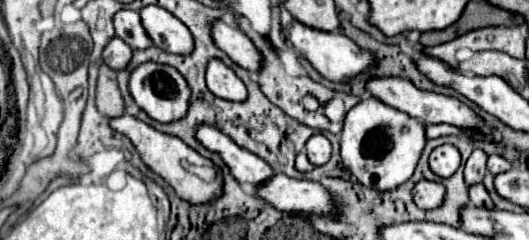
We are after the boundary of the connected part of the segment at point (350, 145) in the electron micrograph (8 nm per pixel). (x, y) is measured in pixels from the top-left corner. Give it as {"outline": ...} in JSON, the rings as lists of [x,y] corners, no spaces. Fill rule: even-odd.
{"outline":[[[377,97],[363,99],[345,117],[345,127],[343,127],[343,133],[341,133],[341,159],[343,159],[343,165],[365,187],[371,187],[371,189],[377,189],[377,191],[393,191],[399,185],[403,185],[407,179],[411,179],[411,175],[413,175],[413,171],[419,163],[419,157],[423,153],[423,147],[425,147],[425,125],[421,121],[385,105]],[[379,129],[385,129],[389,139],[383,137],[383,133],[377,133]]]}

